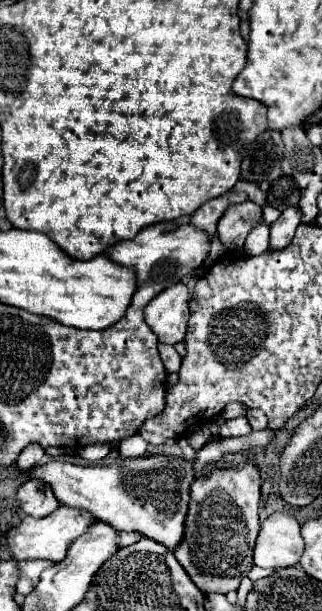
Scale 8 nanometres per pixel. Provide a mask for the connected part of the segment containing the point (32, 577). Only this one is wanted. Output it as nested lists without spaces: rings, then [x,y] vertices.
[[[18,561],[18,583],[16,583],[16,591],[22,595],[28,595],[36,585],[38,585],[38,577],[44,569],[52,567],[56,563],[52,561]]]

